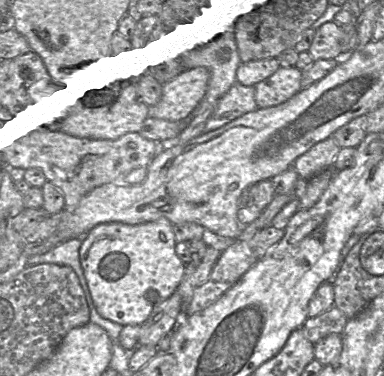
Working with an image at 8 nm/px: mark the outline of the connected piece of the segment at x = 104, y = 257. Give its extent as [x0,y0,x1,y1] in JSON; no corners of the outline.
[80,218,186,326]

